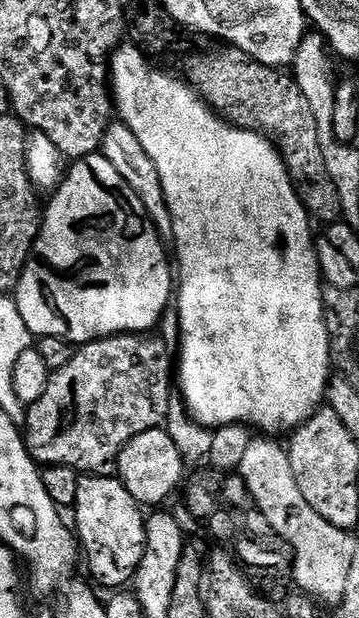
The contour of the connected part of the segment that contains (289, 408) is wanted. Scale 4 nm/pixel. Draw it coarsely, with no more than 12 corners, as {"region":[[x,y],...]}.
{"region":[[133,44],[117,117],[172,212],[181,397],[289,435],[332,377],[275,143]]}

